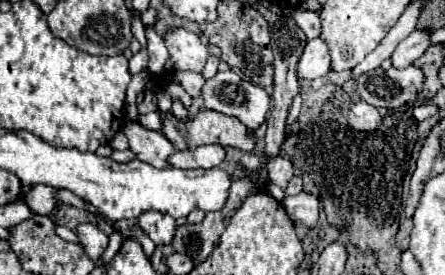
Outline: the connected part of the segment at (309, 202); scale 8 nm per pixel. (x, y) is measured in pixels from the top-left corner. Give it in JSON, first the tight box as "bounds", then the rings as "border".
{"bounds":[281,193,319,229],"border":[[[299,193],[295,197],[285,197],[281,201],[283,209],[287,211],[289,219],[295,223],[295,225],[301,225],[301,227],[307,227],[307,229],[313,229],[317,225],[317,219],[319,219],[319,199],[311,193]]]}

